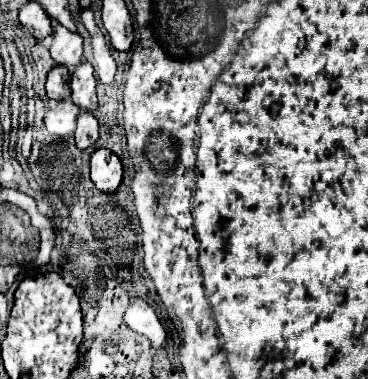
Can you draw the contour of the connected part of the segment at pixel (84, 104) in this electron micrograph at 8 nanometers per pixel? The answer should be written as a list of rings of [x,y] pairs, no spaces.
[[[83,62],[77,66],[77,70],[71,74],[71,98],[73,102],[87,112],[97,110],[97,94],[95,94],[95,76],[93,66],[89,62]]]

